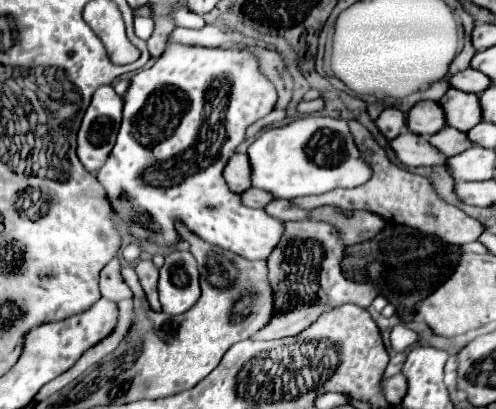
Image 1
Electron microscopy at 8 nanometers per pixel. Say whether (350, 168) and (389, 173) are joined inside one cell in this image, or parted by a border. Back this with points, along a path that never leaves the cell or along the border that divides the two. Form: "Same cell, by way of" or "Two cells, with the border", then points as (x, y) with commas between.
Two cells, with the border (348, 122), (356, 147), (359, 147), (363, 160), (367, 162), (372, 170), (371, 179), (368, 179), (367, 183), (354, 187)

